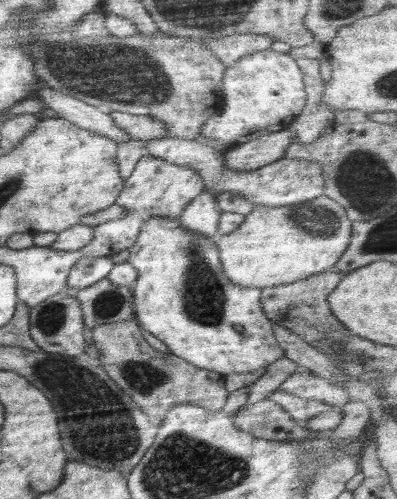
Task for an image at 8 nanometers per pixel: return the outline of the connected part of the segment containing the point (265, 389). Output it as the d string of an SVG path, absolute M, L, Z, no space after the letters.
M281 356L281 359L273 362L267 367L267 371L253 382L247 402L241 407L249 406L249 404L269 398L272 393L279 389L279 386L287 377L291 376L297 370L296 363L287 356Z

